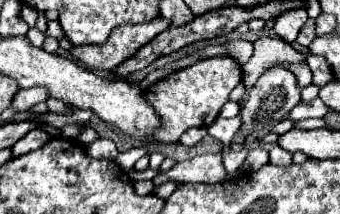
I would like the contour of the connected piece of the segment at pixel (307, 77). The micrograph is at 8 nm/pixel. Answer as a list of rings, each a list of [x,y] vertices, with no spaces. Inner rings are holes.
[[[283,63],[283,67],[291,69],[295,73],[295,77],[297,77],[301,87],[307,87],[311,83],[311,71],[309,71],[307,63],[297,63],[297,65],[295,63]]]

